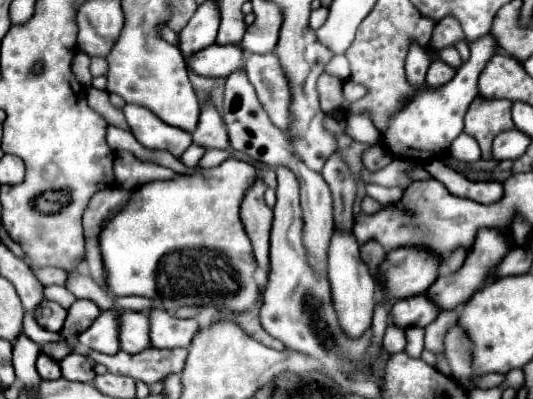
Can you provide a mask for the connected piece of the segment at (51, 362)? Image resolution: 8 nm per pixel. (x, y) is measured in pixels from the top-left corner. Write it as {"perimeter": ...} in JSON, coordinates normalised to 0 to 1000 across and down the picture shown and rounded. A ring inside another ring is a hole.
{"perimeter":[[[75,882],[75,887],[71,887],[68,922],[71,922],[75,947],[83,947],[83,952],[105,952],[109,942],[116,942],[109,902],[101,902],[98,892],[90,892],[86,882]]]}

